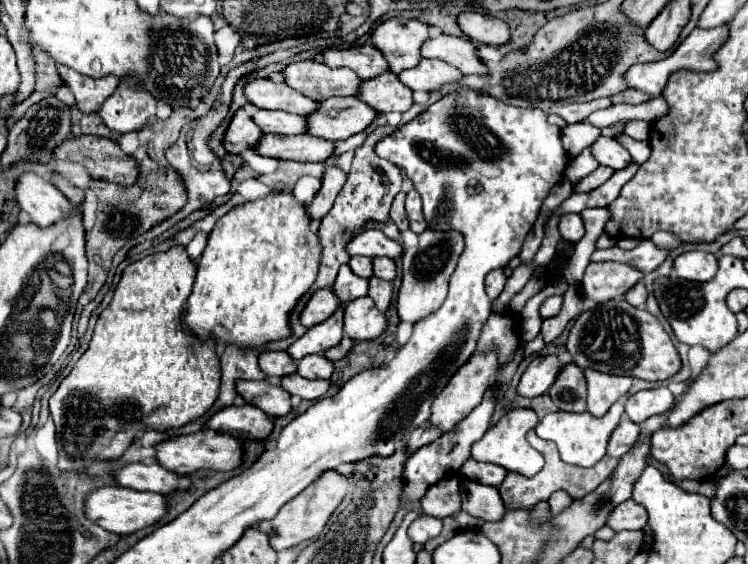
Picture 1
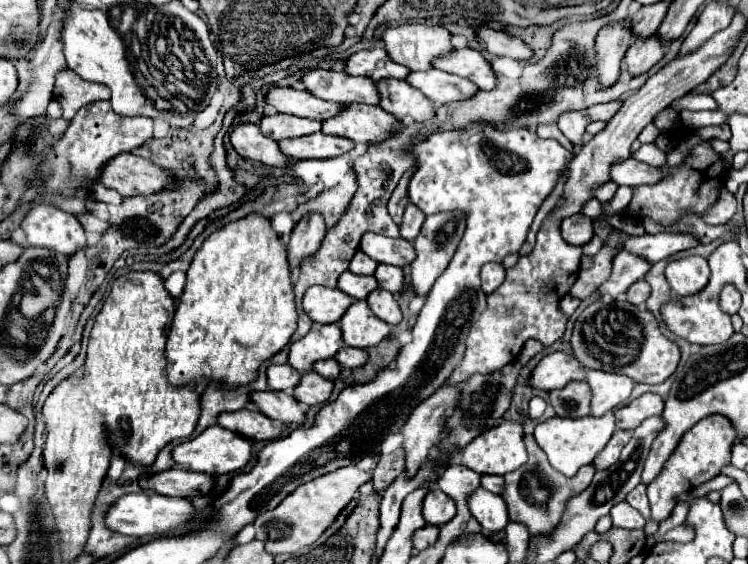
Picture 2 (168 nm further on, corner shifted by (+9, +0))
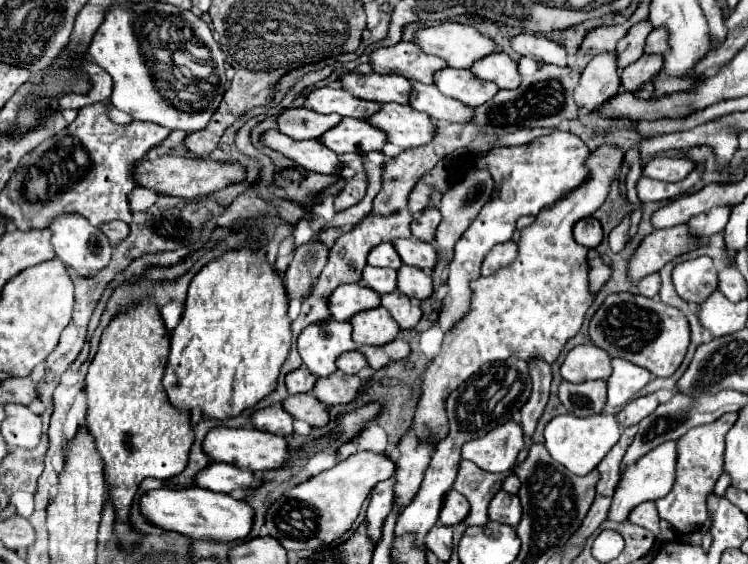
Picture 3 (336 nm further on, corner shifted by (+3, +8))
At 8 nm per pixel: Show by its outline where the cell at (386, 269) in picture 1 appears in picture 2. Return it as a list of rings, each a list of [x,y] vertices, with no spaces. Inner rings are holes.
[[[379,264],[375,274],[373,274],[379,282],[379,286],[383,290],[389,292],[399,292],[403,288],[403,270],[397,266],[389,266],[389,264]]]

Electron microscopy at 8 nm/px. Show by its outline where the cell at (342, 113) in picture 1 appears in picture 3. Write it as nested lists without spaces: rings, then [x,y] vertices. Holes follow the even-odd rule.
[[[383,104],[369,122],[379,126],[387,134],[389,142],[401,146],[403,150],[429,144],[437,130],[427,114],[401,104]]]

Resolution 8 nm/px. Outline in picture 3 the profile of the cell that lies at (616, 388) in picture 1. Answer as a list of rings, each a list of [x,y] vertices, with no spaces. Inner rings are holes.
[[[613,360],[613,374],[607,380],[609,384],[609,406],[619,408],[625,406],[647,382],[651,382],[653,374],[647,368],[635,366],[627,360]]]

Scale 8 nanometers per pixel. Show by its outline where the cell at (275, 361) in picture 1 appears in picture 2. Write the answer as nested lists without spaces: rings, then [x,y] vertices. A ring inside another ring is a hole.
[[[273,364],[267,368],[267,384],[271,390],[295,388],[299,378],[301,378],[301,374],[297,370],[293,370],[293,366],[289,366],[289,364]]]

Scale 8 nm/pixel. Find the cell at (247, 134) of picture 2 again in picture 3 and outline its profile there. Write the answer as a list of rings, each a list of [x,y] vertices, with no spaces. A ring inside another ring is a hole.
[[[277,130],[263,134],[261,140],[265,146],[285,154],[305,170],[319,174],[333,174],[333,176],[339,176],[343,170],[343,162],[337,158],[337,154],[333,150],[327,150],[327,146],[323,146],[319,140],[297,142],[289,136],[283,136]]]

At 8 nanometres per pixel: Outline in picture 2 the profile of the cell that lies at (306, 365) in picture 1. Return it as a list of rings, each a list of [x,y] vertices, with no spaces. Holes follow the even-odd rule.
[[[331,358],[331,360],[321,360],[321,362],[315,362],[313,364],[313,370],[317,374],[321,374],[323,378],[329,378],[329,380],[335,380],[341,372],[341,366]]]

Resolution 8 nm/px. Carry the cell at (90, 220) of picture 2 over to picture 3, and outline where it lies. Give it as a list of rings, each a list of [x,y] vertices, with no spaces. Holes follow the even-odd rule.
[[[115,220],[115,222],[103,224],[103,226],[101,226],[101,230],[105,232],[105,236],[107,236],[113,244],[117,244],[117,242],[123,242],[123,238],[125,238],[125,236],[127,236],[127,232],[129,232],[129,226],[125,226],[125,222]]]

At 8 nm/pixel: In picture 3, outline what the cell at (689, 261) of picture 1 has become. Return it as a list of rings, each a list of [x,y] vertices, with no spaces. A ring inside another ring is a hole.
[[[699,256],[675,266],[673,284],[685,302],[703,304],[717,290],[717,270],[709,256]]]

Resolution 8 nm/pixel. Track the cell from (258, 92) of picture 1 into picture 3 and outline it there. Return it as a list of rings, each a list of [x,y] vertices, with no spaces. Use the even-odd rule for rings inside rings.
[[[331,86],[317,88],[305,98],[307,108],[319,112],[319,114],[339,114],[349,118],[371,118],[371,114],[377,114],[381,110],[379,102],[367,102],[357,96],[353,96],[349,90],[337,90]]]

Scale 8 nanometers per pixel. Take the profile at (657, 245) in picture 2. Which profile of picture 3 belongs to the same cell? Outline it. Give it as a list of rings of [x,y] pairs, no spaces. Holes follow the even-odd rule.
[[[717,206],[699,216],[693,216],[689,220],[691,234],[695,234],[699,238],[709,238],[709,236],[721,232],[729,220],[729,214],[731,214],[731,206]]]

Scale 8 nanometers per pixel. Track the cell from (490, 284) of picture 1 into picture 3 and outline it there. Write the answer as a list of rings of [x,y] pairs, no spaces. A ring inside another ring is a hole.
[[[513,240],[491,248],[491,252],[489,252],[489,254],[485,256],[485,260],[483,260],[481,276],[489,276],[489,274],[499,272],[501,268],[509,266],[509,264],[515,260],[515,256],[517,256],[517,244],[515,244]]]

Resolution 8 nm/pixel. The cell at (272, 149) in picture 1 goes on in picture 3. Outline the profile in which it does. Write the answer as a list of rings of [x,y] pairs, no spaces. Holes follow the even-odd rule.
[[[343,118],[339,126],[327,130],[327,134],[323,134],[323,138],[319,140],[337,154],[383,150],[383,146],[387,144],[387,136],[383,134],[383,130],[373,126],[369,120],[357,118]]]

